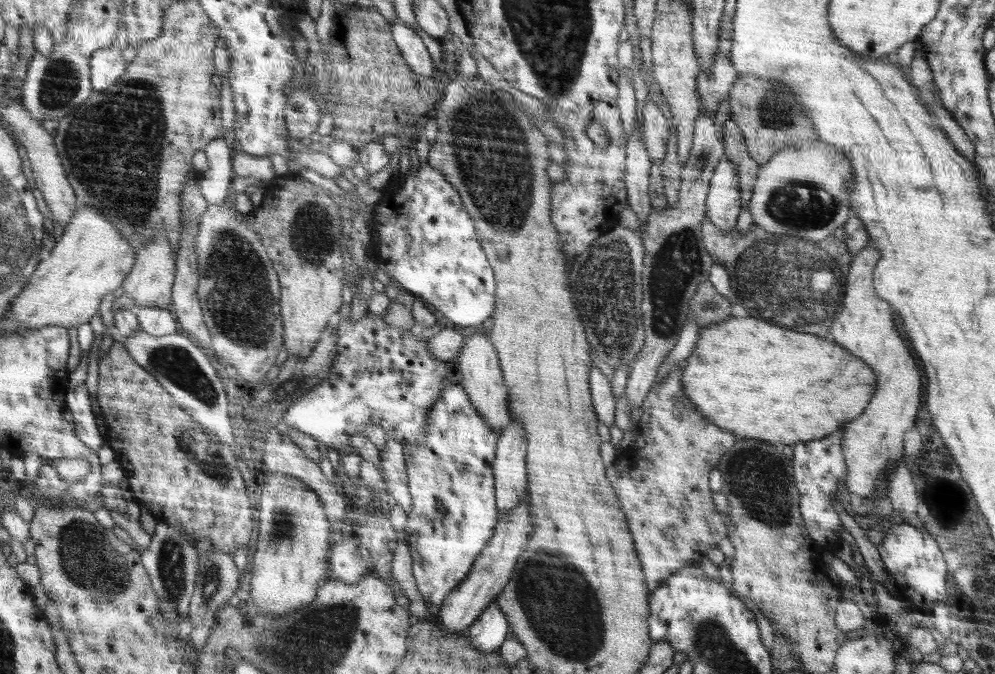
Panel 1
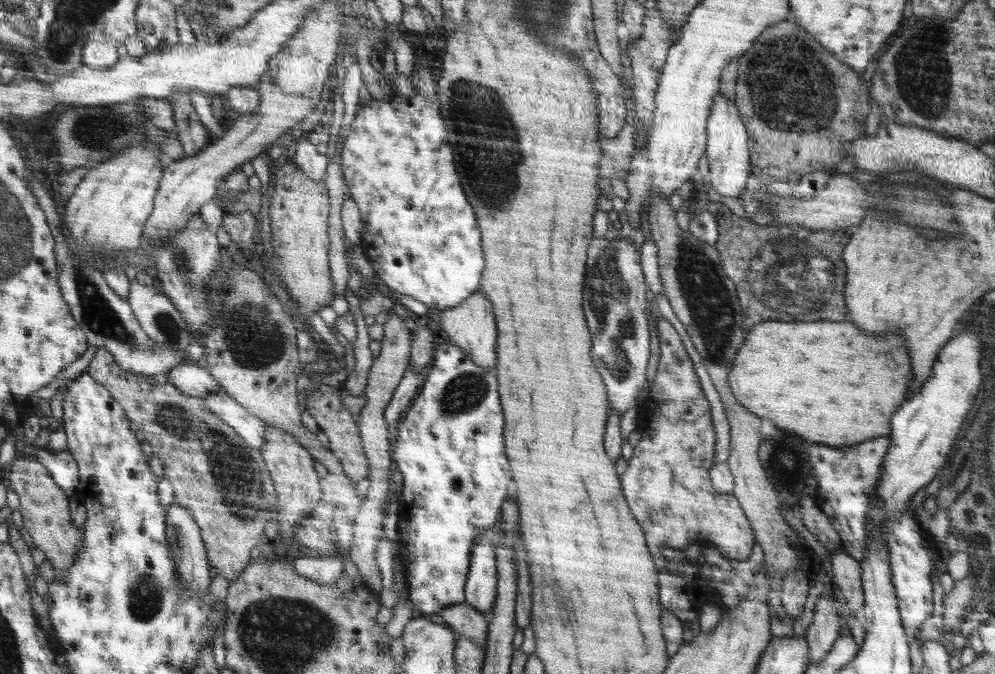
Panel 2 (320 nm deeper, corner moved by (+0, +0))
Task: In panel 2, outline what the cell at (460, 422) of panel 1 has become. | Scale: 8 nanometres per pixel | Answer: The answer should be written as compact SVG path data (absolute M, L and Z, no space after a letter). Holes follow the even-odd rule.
M438 341L436 344L434 366L429 366L426 375L426 382L422 384L422 392L418 393L418 398L410 406L409 412L402 423L395 429L393 447L393 466L402 474L402 492L399 499L398 512L398 532L397 532L397 555L401 562L401 568L408 588L410 600L417 614L432 614L441 611L441 608L449 604L462 603L465 600L465 584L468 582L469 568L472 566L472 548L477 542L478 535L486 535L489 528L494 526L501 514L506 499L506 484L510 482L510 469L508 468L508 454L504 454L505 436L502 436L502 426L505 426L505 414L500 408L500 385L497 381L497 374L494 370L486 372L466 356L458 345L449 344L448 341Z

